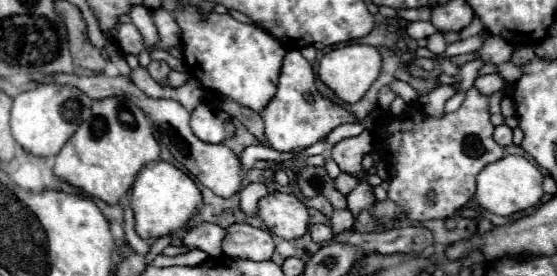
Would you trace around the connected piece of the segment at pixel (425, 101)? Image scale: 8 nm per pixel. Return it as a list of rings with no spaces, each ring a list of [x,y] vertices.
[[[439,86],[439,88],[435,88],[433,92],[429,92],[429,94],[425,94],[425,96],[419,96],[419,106],[423,108],[425,114],[429,114],[429,116],[439,116],[439,114],[443,114],[445,102],[447,102],[453,94],[455,94],[455,92],[453,92],[451,86]]]

